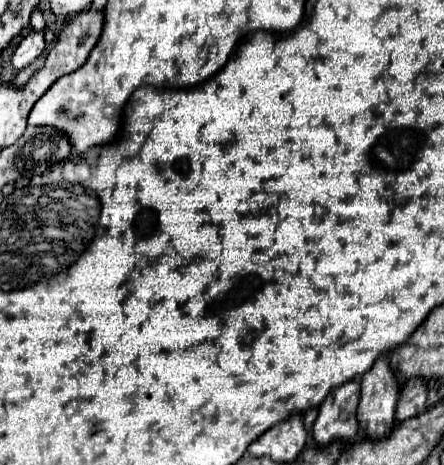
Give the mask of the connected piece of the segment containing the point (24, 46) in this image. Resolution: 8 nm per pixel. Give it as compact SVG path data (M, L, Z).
M32 31L16 47L16 51L12 55L12 69L14 71L20 71L22 67L28 67L42 51L44 51L44 33L42 31L40 33Z

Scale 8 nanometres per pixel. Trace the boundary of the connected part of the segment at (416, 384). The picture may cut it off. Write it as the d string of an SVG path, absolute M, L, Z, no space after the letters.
M420 377L408 379L400 391L396 419L404 421L424 411L426 411L426 379L420 379Z

